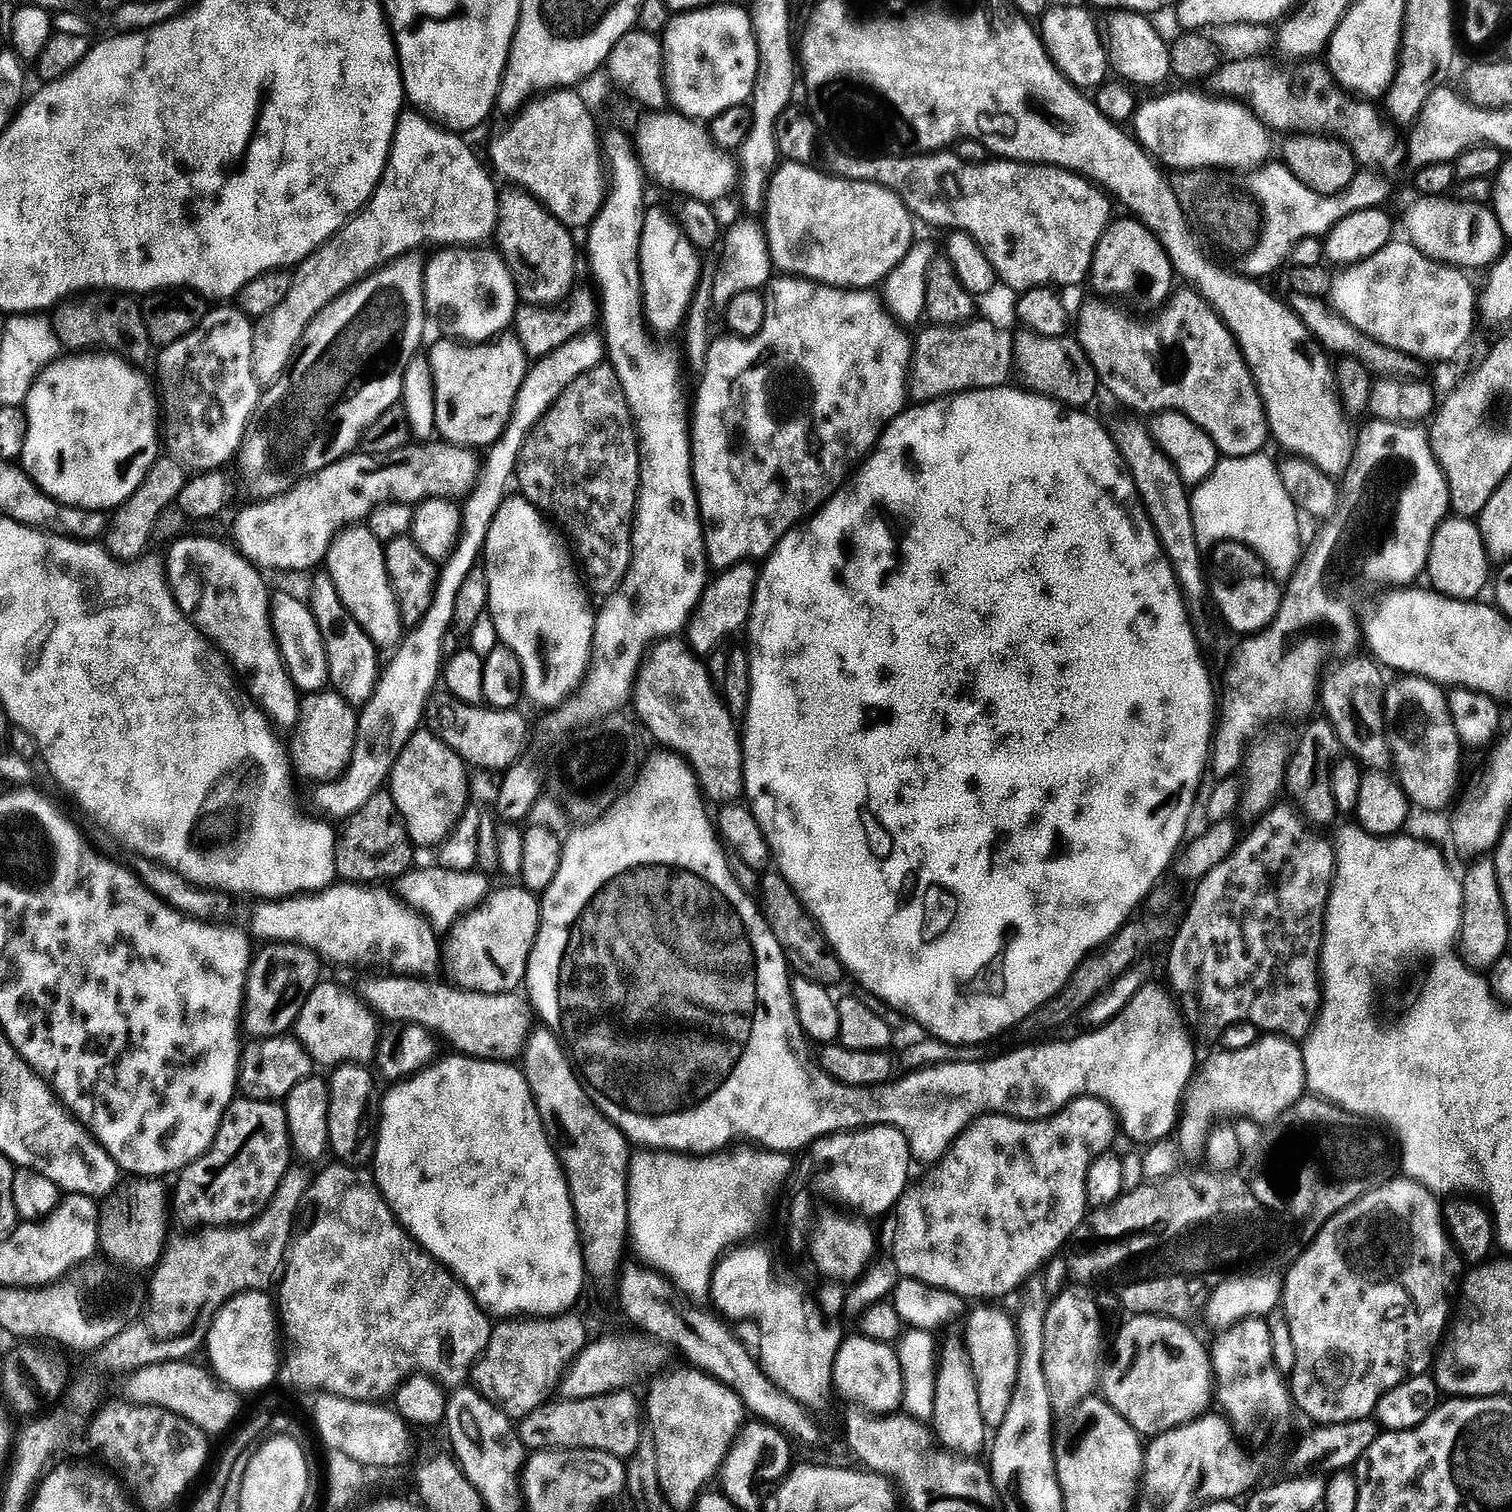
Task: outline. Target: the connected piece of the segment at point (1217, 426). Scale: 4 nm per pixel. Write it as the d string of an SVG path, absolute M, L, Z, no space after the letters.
M1187 290L1188 292L1173 291L1171 298L1163 309L1151 318L1135 318L1131 320L1128 316L1123 316L1116 309L1111 308L1111 303L1105 302L1100 298L1092 298L1089 304L1084 304L1080 308L1080 317L1076 320L1076 332L1074 338L1082 346L1082 350L1086 350L1086 354L1090 358L1090 362L1094 366L1096 376L1100 379L1101 385L1112 396L1117 396L1122 403L1128 408L1133 408L1136 412L1148 412L1147 414L1159 414L1166 411L1181 412L1183 416L1189 416L1196 425L1204 431L1210 439L1216 444L1217 453L1223 454L1225 457L1230 456L1255 456L1261 451L1260 448L1264 443L1269 443L1270 429L1268 427L1268 416L1264 412L1264 403L1260 401L1260 392L1256 389L1256 382L1252 378L1252 371L1248 368L1248 363L1244 360L1244 355L1240 353L1240 346L1236 342L1232 331L1227 328L1216 315L1212 305L1195 290Z

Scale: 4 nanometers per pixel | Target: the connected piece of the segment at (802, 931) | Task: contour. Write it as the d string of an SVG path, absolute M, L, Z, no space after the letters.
M765 871L759 877L758 903L764 914L764 921L772 927L774 938L778 938L778 946L782 946L784 957L788 959L789 969L799 976L805 976L825 986L833 986L846 976L846 969L832 951L828 939L820 929L809 912L804 908L804 903L796 897L796 892L786 882L786 878L779 871Z

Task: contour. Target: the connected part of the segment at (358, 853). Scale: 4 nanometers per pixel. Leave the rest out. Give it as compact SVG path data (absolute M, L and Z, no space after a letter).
M391 791L376 792L343 826L344 833L339 833L336 842L336 875L341 881L396 882L412 871L414 845Z

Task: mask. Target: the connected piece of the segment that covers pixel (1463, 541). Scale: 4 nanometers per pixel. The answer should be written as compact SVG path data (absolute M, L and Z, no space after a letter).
M1447 518L1441 521L1429 548L1426 576L1432 579L1431 587L1450 599L1475 601L1479 592L1489 587L1490 559L1484 548L1482 534L1468 518Z

